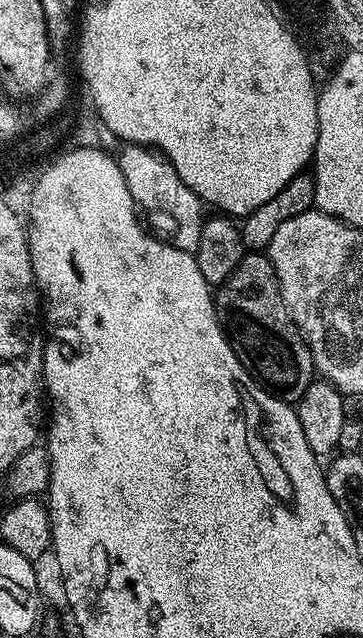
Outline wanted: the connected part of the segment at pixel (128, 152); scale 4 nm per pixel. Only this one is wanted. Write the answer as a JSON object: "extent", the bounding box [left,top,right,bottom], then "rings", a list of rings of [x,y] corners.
{"extent":[118,143,206,254],"rings":[[[125,143],[119,149],[118,163],[137,209],[144,211],[145,208],[148,212],[161,212],[169,216],[176,223],[176,247],[195,254],[202,242],[202,226],[206,219],[204,201],[194,194],[194,190],[190,190],[190,186],[186,186],[186,182],[182,182],[174,166],[159,151],[143,144]]]}

